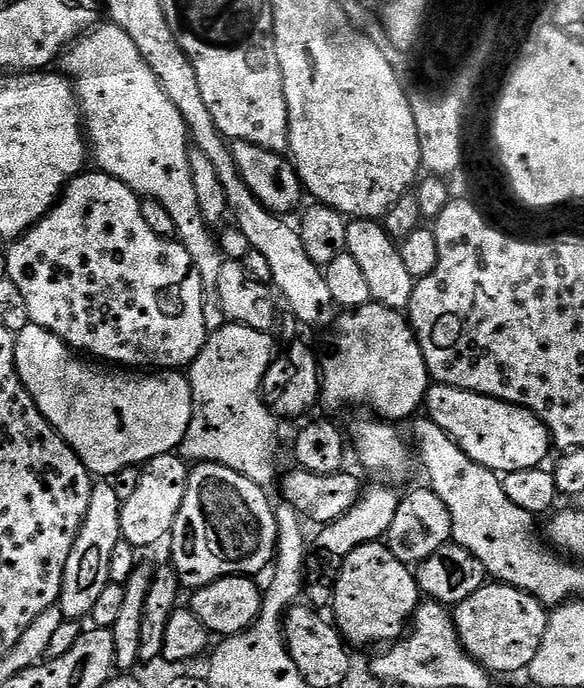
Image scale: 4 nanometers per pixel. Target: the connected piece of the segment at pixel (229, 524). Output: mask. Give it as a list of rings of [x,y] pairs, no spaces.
[[[200,462],[189,471],[188,485],[186,486],[186,498],[182,498],[182,510],[178,510],[178,518],[174,518],[174,526],[172,527],[172,535],[170,537],[170,545],[172,544],[172,560],[171,567],[176,569],[181,585],[185,589],[195,590],[202,586],[210,586],[210,582],[218,582],[227,576],[250,576],[259,577],[259,572],[269,567],[276,558],[276,543],[278,542],[278,526],[276,525],[276,510],[273,501],[268,501],[268,496],[261,485],[250,482],[250,478],[246,478],[242,474],[238,474],[234,470],[230,470],[221,464],[210,464]]]

